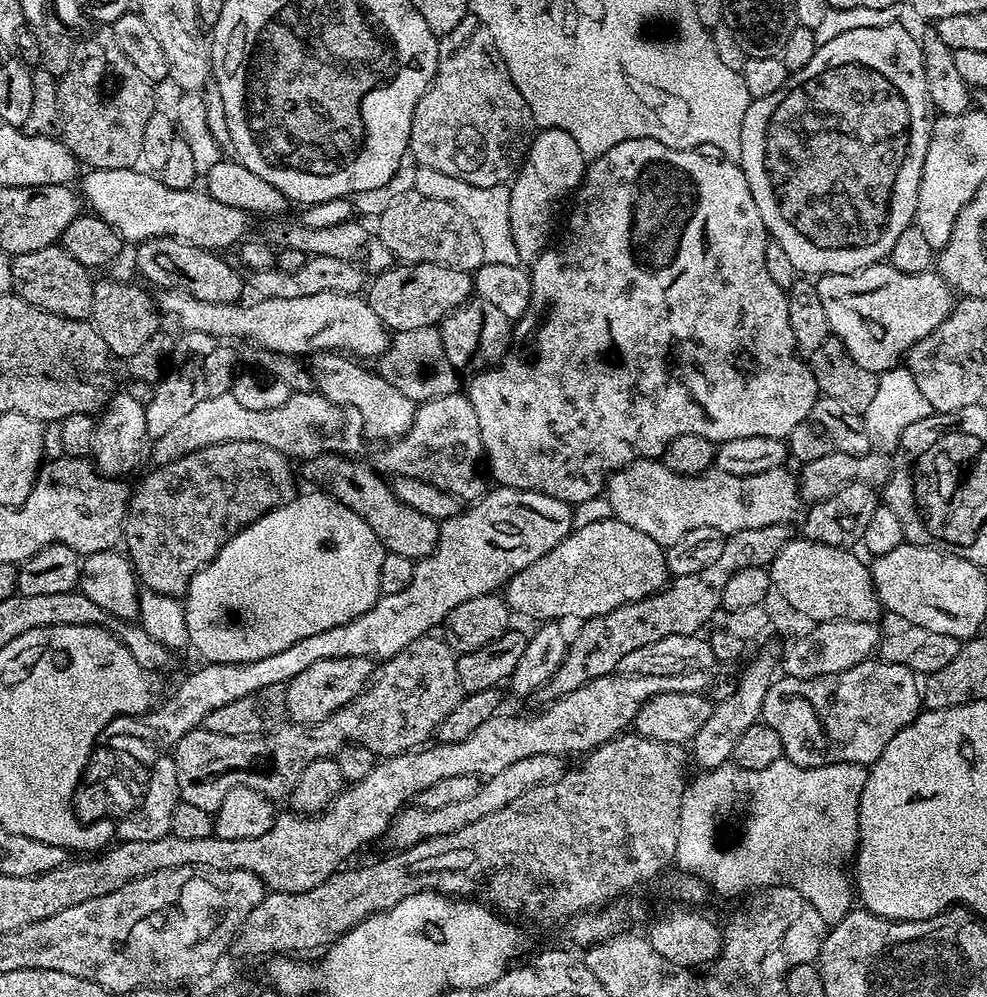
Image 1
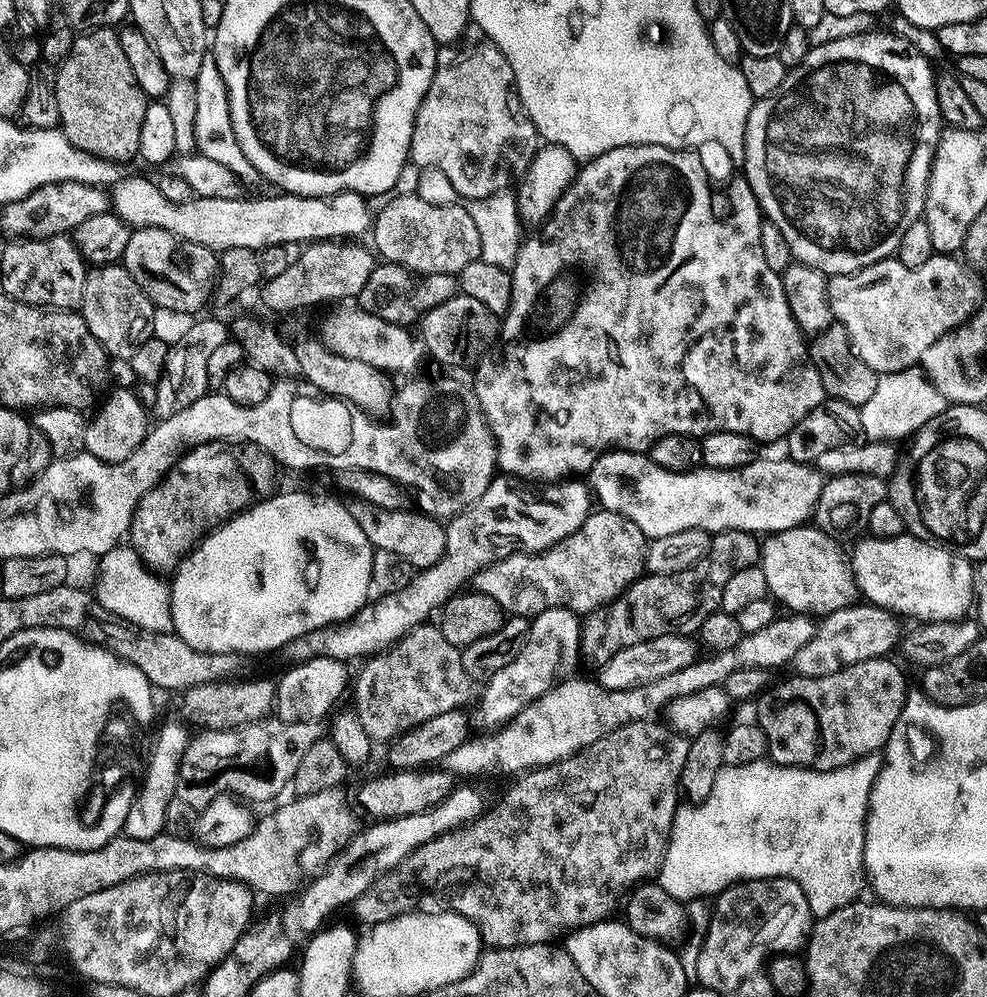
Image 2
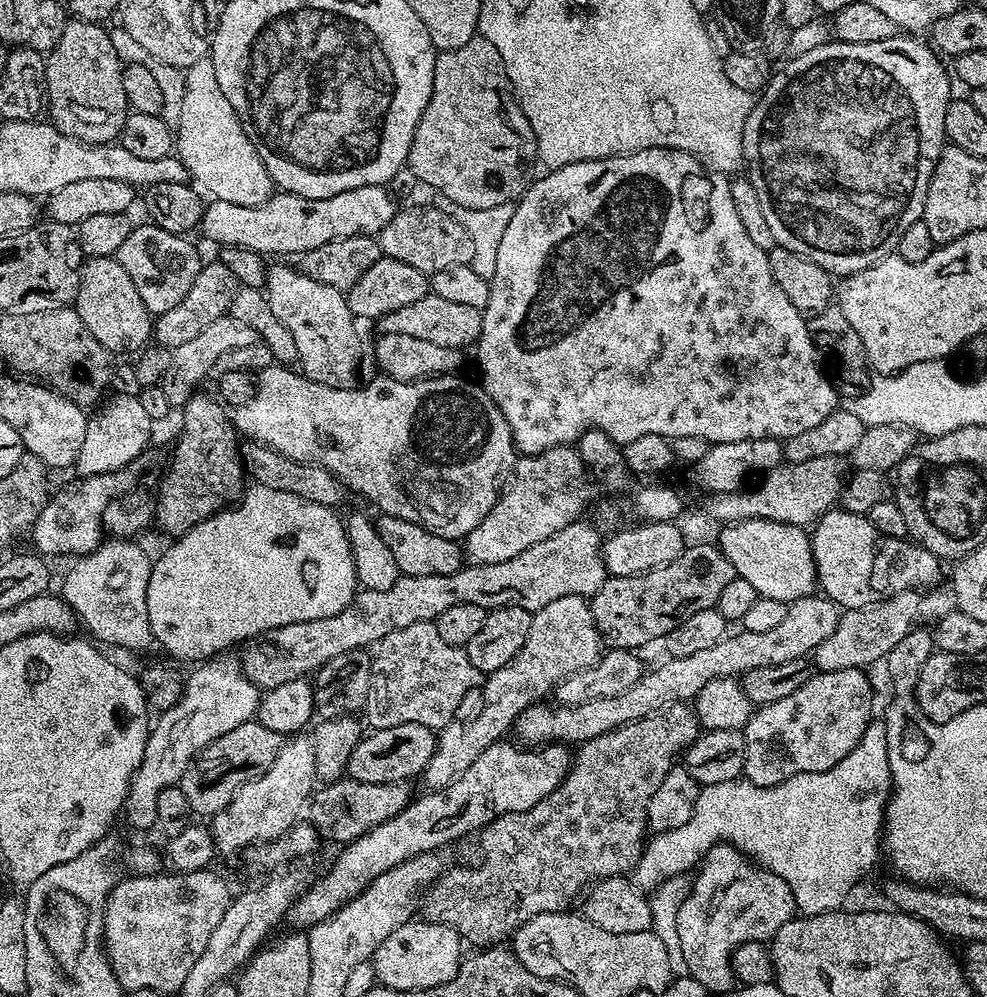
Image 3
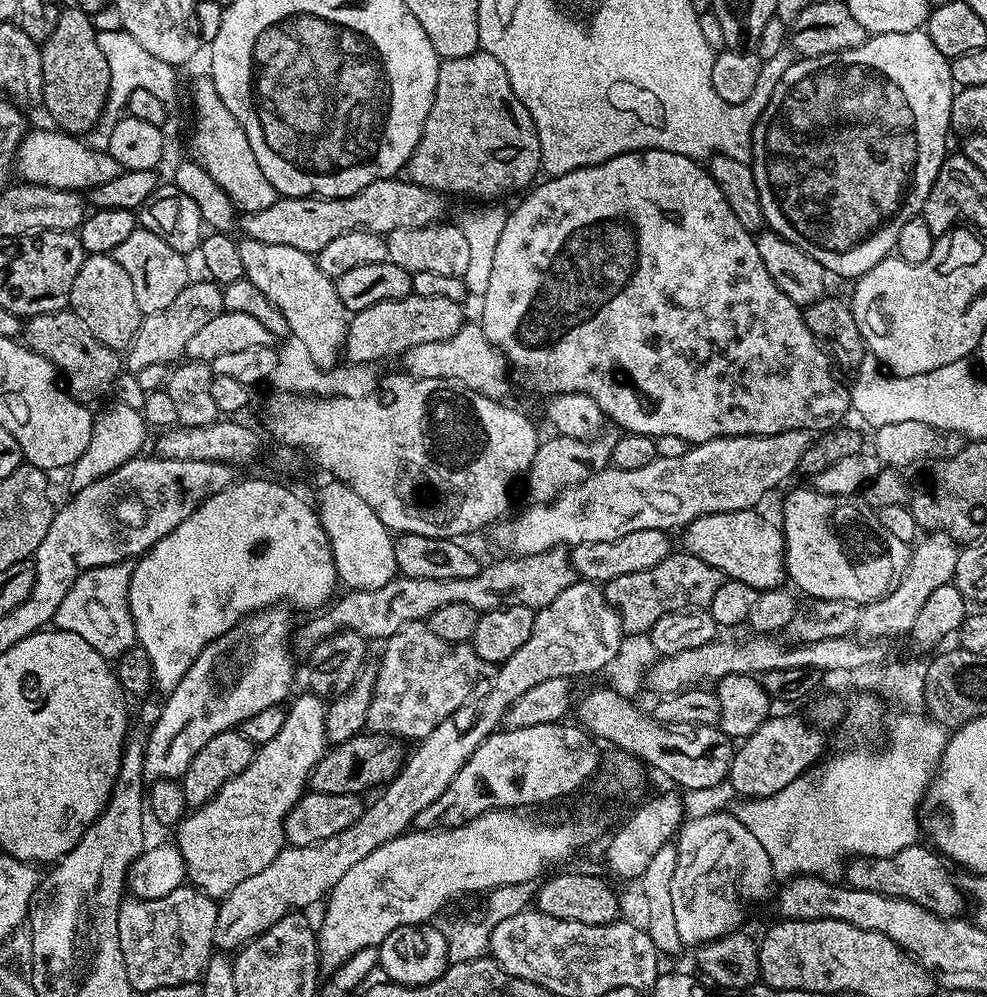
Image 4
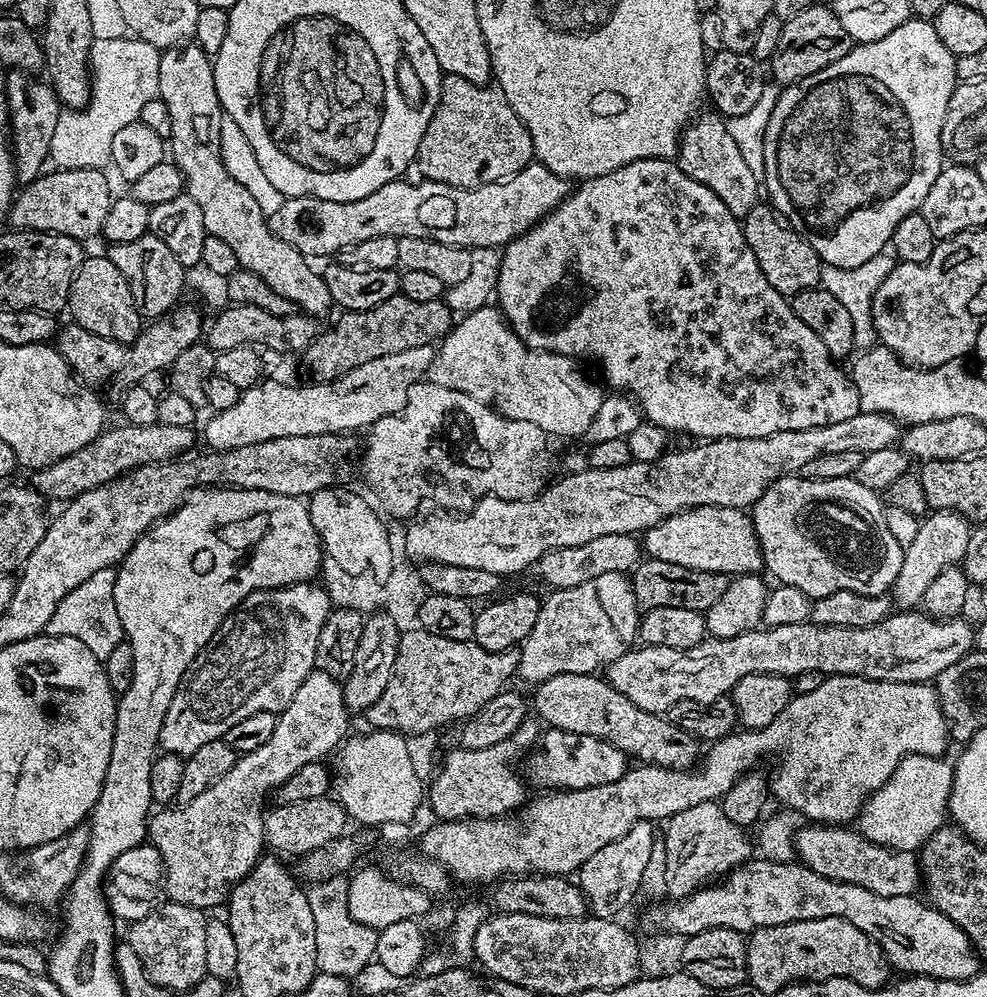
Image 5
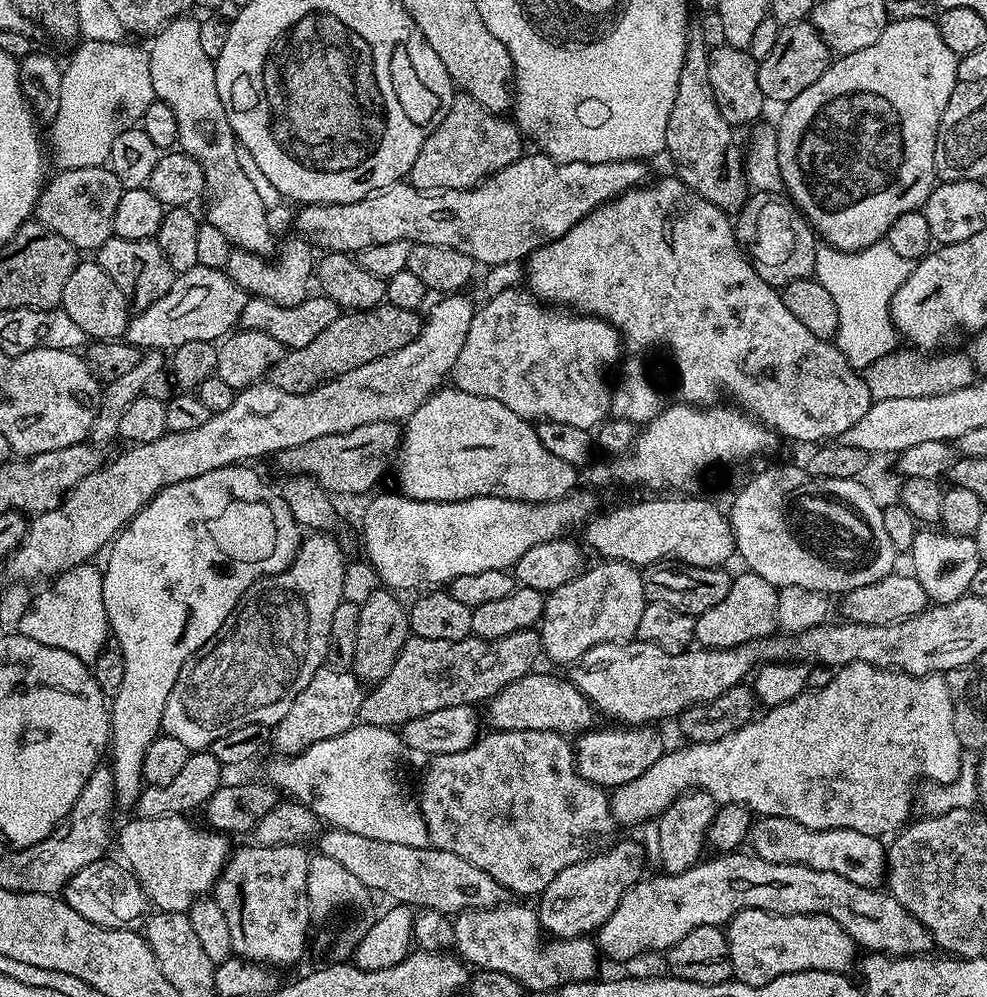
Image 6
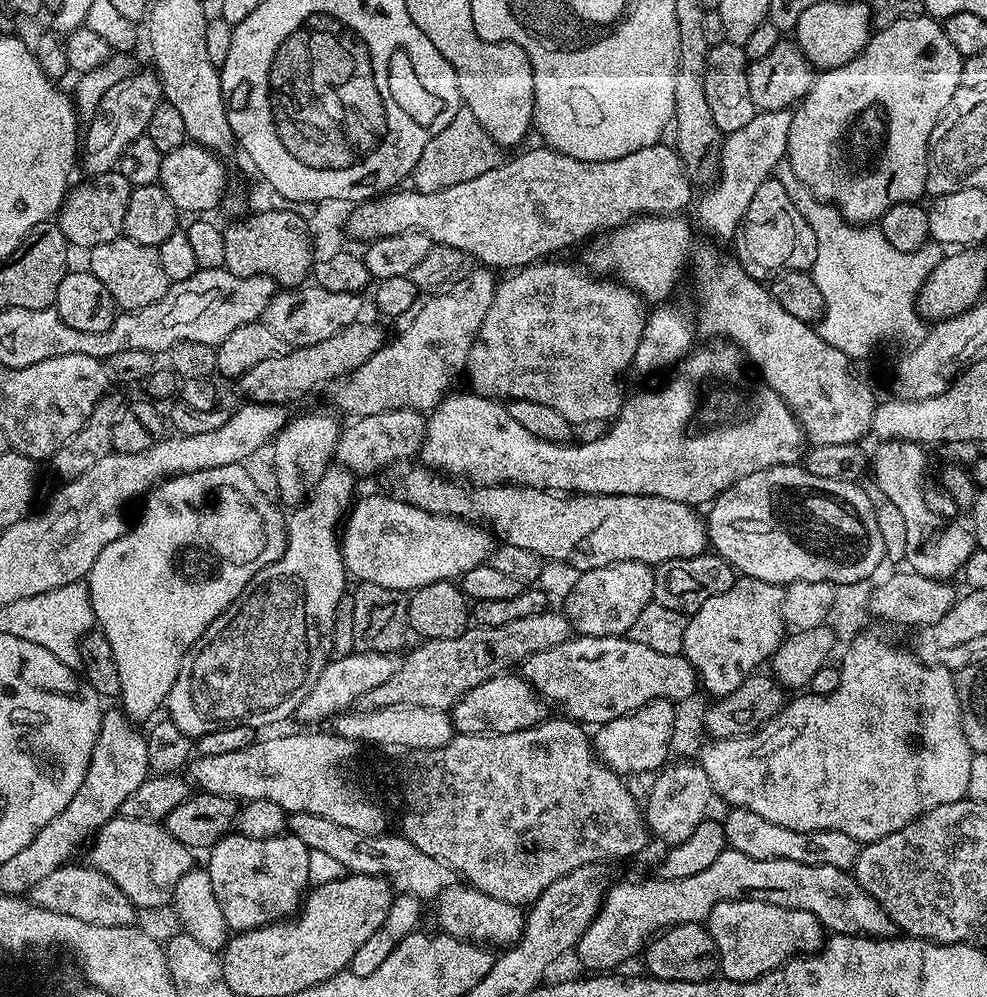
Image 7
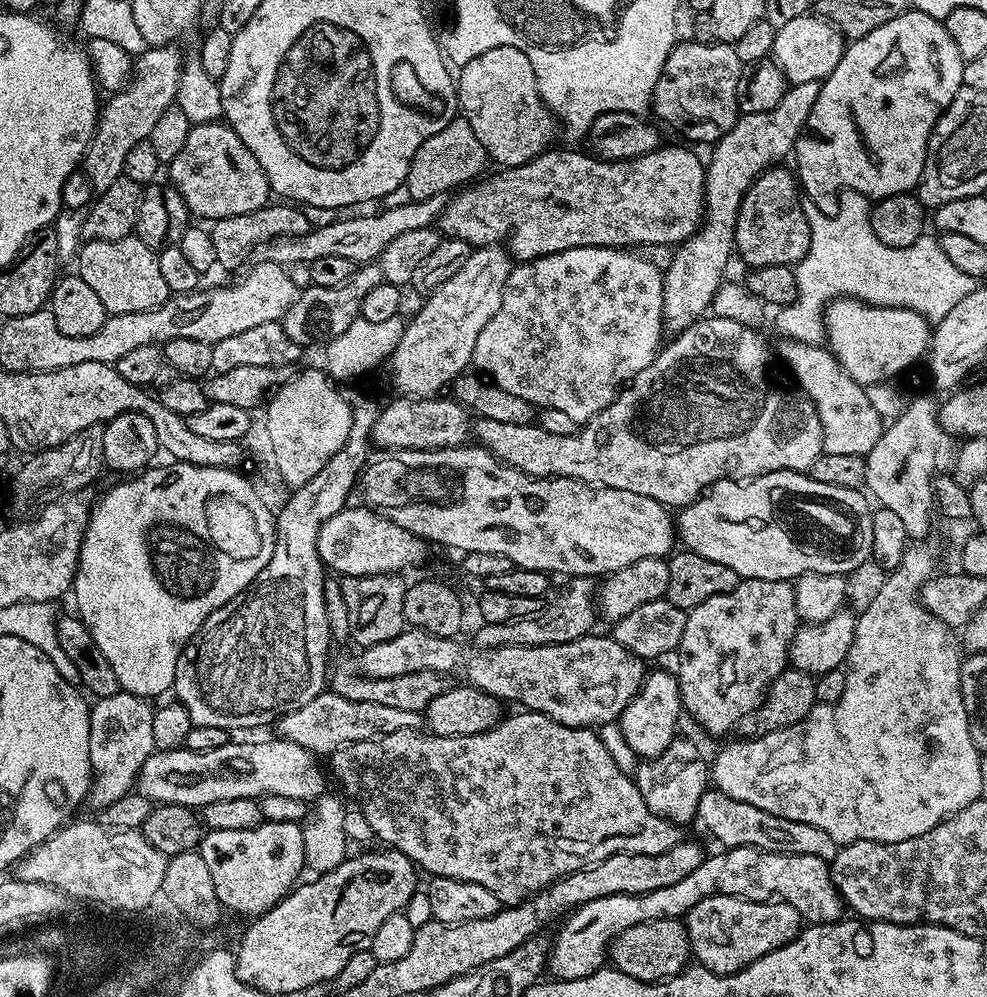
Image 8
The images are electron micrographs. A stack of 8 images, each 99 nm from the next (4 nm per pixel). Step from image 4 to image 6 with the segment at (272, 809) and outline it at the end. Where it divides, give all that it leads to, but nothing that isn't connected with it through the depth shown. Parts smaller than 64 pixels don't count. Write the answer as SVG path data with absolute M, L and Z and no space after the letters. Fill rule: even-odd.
M340 666L318 669L314 678L310 678L310 686L306 686L302 694L294 698L294 706L286 710L286 718L274 725L275 751L285 756L293 756L314 746L314 742L322 742L350 730L357 723L365 695L365 685L356 677L355 672ZM187 815L163 816L132 821L120 832L123 863L148 896L151 907L162 912L187 912L195 900L207 897L228 863L229 837L199 823L191 824Z

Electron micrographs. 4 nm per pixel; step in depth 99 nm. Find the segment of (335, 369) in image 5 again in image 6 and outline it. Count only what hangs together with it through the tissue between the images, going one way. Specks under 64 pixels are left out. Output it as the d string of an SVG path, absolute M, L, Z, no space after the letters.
M387 302L376 308L345 311L334 318L334 322L330 322L330 326L326 326L326 330L322 330L322 334L318 334L314 342L285 351L282 362L269 370L267 383L290 394L306 394L325 380L332 380L350 370L358 370L358 366L366 366L366 362L374 362L394 350L402 350L402 346L418 338L421 323L419 311L402 310Z

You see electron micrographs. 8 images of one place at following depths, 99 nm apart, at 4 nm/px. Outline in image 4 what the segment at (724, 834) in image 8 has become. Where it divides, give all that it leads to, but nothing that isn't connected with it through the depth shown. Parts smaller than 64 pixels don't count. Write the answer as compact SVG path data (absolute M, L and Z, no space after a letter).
M920 842L911 844L906 846L906 850L898 850L898 854L890 854L886 858L857 856L849 859L842 872L843 879L849 888L870 890L883 896L918 902L918 906L926 906L926 910L947 920L959 917L963 913L960 911L964 904L966 908L966 897L960 891L957 877L948 873L949 865L942 859L939 851L931 847L923 848L922 845Z

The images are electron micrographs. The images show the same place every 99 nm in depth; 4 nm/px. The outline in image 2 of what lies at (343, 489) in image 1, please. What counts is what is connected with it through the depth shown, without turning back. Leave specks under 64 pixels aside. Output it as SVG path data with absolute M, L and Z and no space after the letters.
M356 502L351 505L354 522L362 526L366 538L370 538L373 549L390 550L390 554L398 554L398 558L408 560L414 570L429 568L444 557L446 550L446 528L441 521L425 516L419 510L406 512L401 508L376 508L373 504Z

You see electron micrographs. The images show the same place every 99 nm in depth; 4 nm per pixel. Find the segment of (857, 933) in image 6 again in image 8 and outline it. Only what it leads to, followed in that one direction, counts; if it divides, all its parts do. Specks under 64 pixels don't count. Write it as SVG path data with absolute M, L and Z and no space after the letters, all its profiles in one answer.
M729 848L720 850L717 856L705 855L702 866L674 886L650 890L646 894L610 894L610 898L594 898L594 902L586 902L575 909L559 925L561 928L556 941L551 941L547 971L552 971L551 975L557 980L586 978L605 967L608 947L618 933L642 922L687 917L688 911L698 906L702 898L711 896L737 896L754 902L781 900L794 906L801 921L808 924L832 924L846 912L844 899L832 881L829 861L814 858L814 854L778 854L757 848Z

